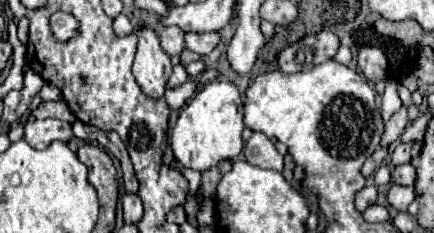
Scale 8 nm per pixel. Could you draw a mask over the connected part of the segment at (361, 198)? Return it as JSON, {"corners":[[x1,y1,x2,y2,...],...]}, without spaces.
{"corners":[[365,186,355,194,355,208,359,212,365,212,373,204,377,204,377,188,375,186]]}

